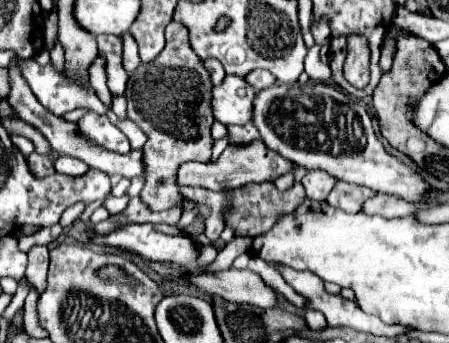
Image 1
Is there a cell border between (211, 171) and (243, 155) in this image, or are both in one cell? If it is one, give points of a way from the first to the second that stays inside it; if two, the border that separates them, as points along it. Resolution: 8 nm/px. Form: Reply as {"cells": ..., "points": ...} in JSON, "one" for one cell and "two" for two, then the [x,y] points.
{"cells":"one","points":[[229,168]]}

